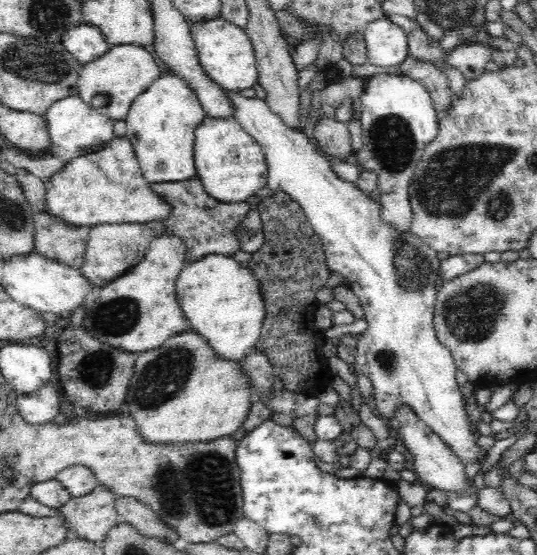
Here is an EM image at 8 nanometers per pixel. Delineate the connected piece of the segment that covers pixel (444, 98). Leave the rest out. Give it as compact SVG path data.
M411 56L401 62L400 69L403 75L420 82L430 92L433 106L438 111L447 110L451 102L451 87L443 69Z

